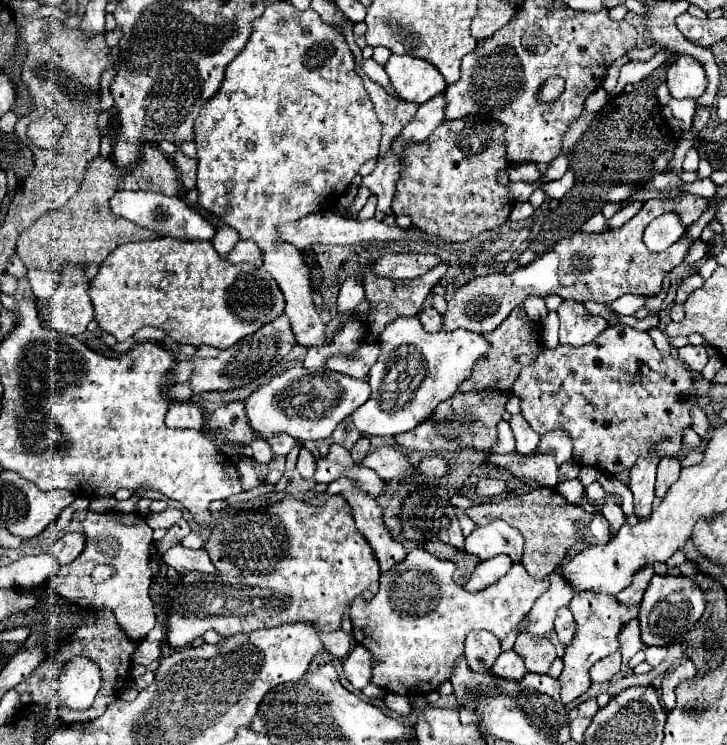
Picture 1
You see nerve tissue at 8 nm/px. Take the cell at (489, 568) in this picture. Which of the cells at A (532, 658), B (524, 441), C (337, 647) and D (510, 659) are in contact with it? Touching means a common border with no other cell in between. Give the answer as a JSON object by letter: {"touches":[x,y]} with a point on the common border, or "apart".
{"A":"apart","B":"apart","C":"apart","D":"apart"}

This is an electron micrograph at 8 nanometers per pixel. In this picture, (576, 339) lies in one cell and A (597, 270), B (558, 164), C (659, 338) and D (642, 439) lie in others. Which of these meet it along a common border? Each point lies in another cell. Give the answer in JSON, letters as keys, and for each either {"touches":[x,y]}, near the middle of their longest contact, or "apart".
{"A":{"touches":[574,301]},"B":"apart","C":"apart","D":{"touches":[587,343]}}

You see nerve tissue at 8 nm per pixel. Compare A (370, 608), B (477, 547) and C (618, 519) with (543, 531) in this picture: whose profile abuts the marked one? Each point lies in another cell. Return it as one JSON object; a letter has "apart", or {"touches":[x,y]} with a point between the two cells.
{"A":{"touches":[530,574]},"B":{"touches":[511,526]},"C":{"touches":[608,523]}}

